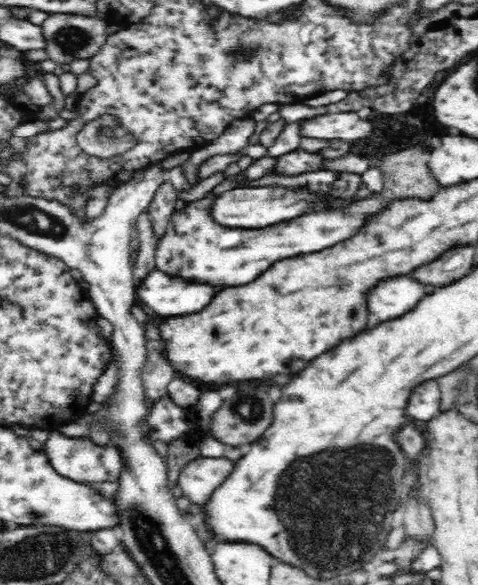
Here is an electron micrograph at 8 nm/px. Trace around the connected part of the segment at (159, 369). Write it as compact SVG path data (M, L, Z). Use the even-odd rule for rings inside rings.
M147 339L147 362L143 368L143 388L145 389L145 396L151 400L161 400L167 396L167 384L175 376L171 366L167 366L167 362L163 362L163 358L159 358L162 352L153 352L149 346L157 346L155 342Z

